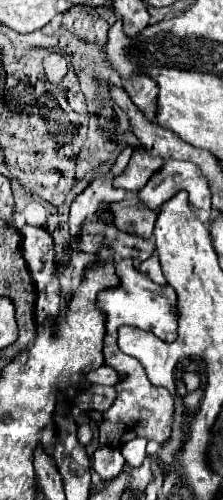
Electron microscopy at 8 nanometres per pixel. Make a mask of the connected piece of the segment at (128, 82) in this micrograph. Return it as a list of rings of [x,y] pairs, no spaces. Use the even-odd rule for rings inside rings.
[[[136,74],[130,78],[122,78],[122,88],[130,94],[132,102],[138,106],[140,112],[150,122],[156,122],[156,98],[158,98],[158,84],[146,76],[146,74]]]

